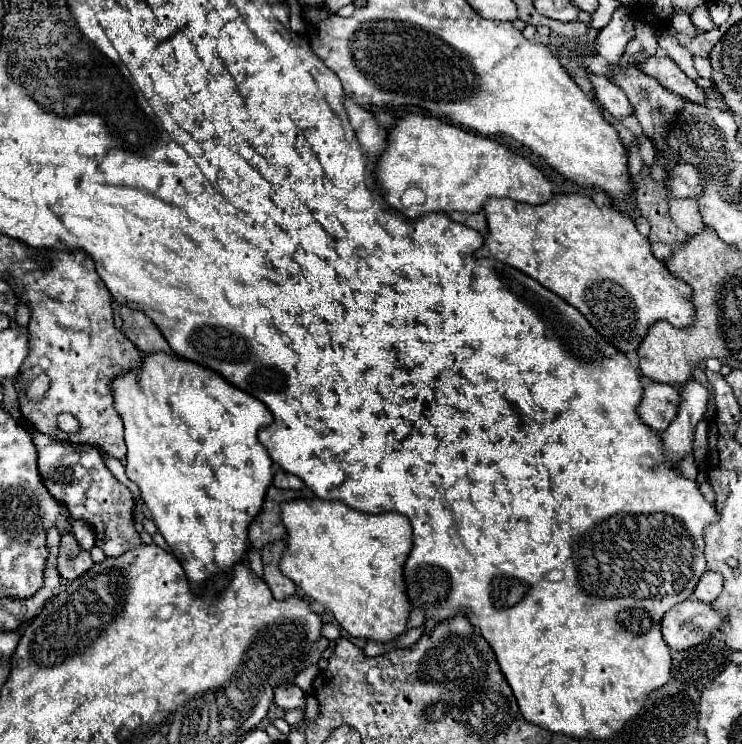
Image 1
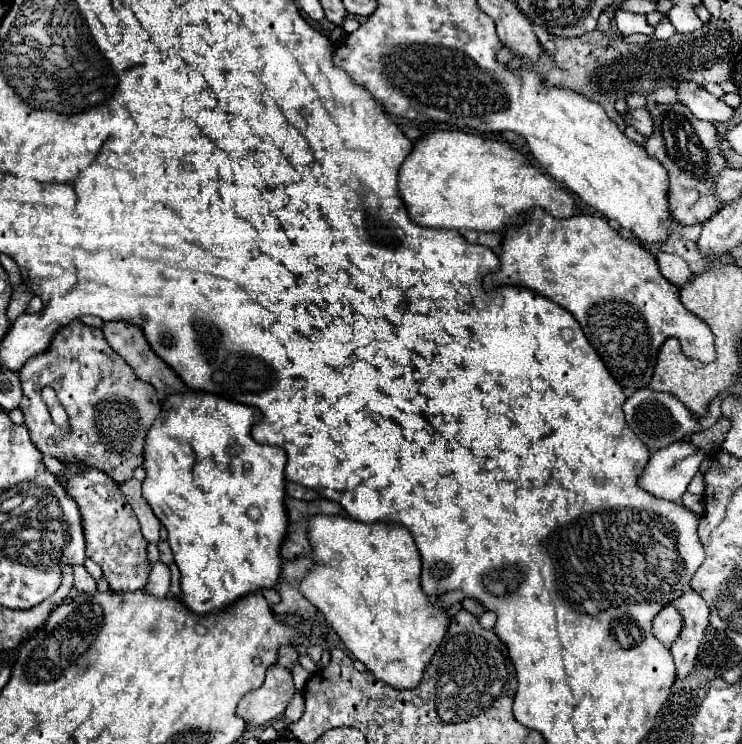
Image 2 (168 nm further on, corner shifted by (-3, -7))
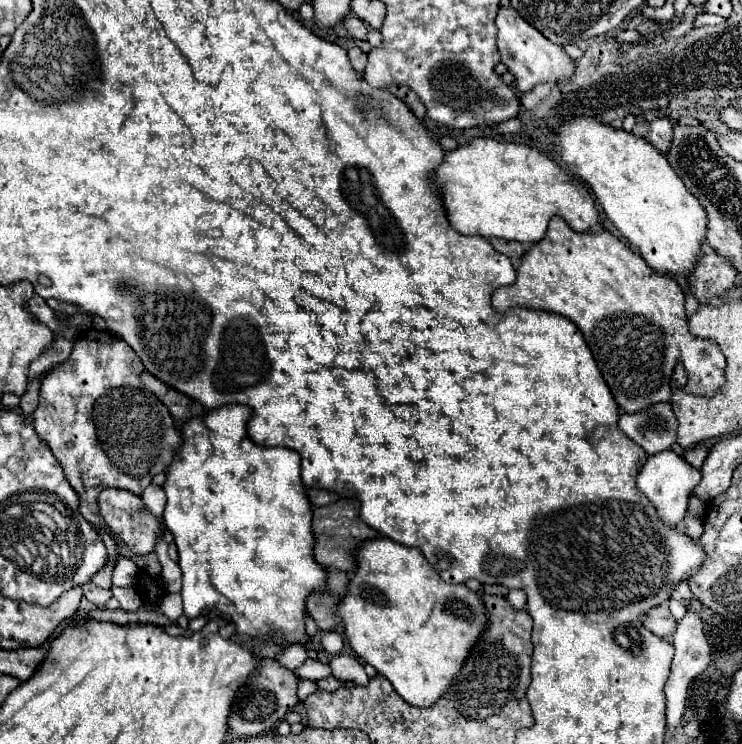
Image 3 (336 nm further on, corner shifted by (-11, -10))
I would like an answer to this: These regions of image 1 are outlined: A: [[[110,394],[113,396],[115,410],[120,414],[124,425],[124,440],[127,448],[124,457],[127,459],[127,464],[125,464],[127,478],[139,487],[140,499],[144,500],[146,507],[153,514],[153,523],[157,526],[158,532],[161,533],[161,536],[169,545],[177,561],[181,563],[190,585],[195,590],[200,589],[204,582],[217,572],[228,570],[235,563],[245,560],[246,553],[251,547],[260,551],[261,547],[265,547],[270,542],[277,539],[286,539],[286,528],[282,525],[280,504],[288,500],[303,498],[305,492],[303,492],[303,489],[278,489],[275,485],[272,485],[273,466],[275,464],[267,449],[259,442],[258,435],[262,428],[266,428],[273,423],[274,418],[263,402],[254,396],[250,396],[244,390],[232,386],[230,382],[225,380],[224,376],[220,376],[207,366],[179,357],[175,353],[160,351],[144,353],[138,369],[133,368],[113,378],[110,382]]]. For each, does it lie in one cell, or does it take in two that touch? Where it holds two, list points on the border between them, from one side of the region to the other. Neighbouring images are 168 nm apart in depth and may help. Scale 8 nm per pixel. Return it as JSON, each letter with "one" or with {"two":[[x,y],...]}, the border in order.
{"A":{"two":[[271,485],[265,490],[260,509],[246,527],[246,540],[250,547]]}}

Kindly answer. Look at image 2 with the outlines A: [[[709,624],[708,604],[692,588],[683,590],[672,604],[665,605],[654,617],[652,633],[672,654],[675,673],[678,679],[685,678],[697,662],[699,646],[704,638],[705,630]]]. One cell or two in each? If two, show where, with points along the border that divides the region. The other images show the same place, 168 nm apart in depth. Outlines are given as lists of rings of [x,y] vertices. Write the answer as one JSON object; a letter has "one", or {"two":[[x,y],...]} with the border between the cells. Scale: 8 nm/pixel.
{"A":{"two":[[672,604],[680,615],[681,623],[679,632],[669,647]]}}

